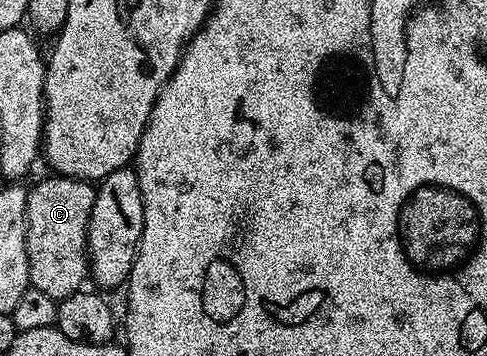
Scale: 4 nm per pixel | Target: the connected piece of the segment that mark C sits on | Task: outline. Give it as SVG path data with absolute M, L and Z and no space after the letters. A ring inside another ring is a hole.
M49 175L38 185L29 185L25 203L25 251L29 264L29 283L54 302L78 292L87 281L89 262L85 231L93 206L94 186L73 177Z

